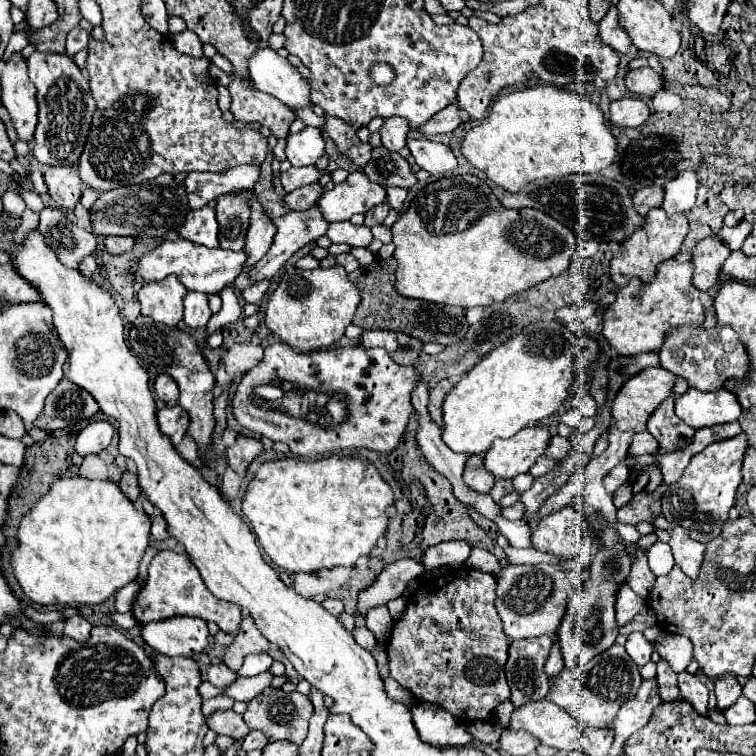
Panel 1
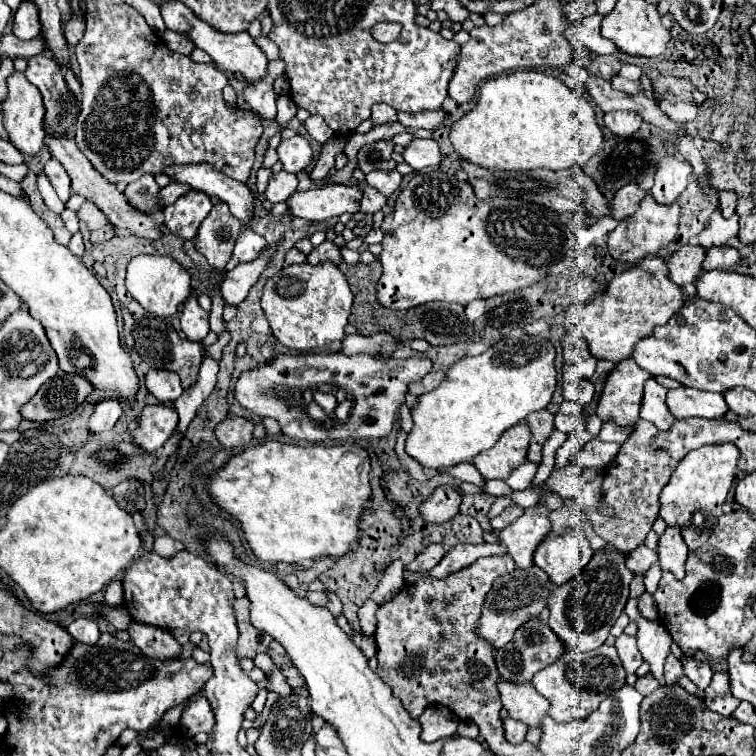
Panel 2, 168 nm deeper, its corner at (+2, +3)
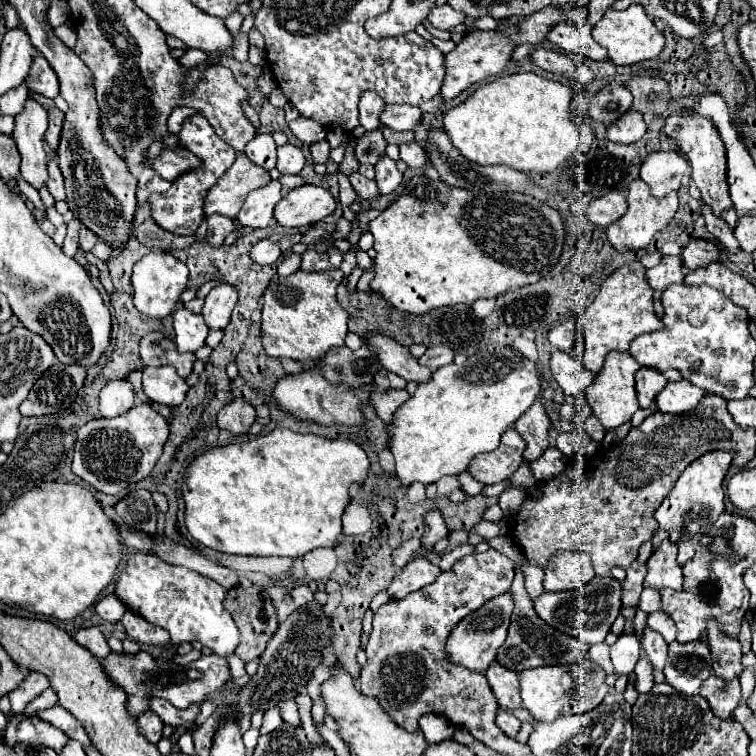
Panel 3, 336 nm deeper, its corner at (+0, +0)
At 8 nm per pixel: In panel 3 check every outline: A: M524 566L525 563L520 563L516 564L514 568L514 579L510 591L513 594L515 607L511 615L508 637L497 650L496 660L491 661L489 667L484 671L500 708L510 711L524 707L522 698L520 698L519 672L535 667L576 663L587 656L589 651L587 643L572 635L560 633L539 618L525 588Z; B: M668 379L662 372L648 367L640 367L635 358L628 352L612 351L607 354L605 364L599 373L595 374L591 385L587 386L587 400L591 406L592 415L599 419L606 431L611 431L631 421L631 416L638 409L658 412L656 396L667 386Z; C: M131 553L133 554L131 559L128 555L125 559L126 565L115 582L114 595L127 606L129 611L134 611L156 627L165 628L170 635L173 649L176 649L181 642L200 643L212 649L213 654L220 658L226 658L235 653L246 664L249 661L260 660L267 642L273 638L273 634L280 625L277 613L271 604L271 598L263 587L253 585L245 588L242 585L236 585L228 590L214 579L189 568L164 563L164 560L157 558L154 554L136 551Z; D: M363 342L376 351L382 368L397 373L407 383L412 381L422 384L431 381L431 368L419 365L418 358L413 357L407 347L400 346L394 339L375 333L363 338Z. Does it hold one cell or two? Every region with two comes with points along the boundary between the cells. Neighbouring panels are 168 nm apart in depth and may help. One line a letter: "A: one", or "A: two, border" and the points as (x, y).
A: two, border (496, 659), (500, 664), (517, 674)
B: two, border (640, 367), (634, 375), (636, 399), (640, 407)
C: two, border (227, 589), (223, 606), (239, 632), (238, 645), (234, 650), (235, 652)
D: one

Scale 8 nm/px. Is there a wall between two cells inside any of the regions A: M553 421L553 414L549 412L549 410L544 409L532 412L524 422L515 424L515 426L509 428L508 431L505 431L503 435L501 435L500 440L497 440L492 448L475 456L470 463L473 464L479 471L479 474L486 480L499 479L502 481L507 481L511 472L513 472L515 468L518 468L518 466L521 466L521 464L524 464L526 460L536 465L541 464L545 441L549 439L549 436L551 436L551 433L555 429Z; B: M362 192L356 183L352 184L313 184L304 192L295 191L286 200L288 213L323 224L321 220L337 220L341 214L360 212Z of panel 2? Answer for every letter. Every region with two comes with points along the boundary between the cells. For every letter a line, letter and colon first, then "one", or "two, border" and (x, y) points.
A: two, border (525, 421), (530, 432), (526, 452), (527, 459)
B: one

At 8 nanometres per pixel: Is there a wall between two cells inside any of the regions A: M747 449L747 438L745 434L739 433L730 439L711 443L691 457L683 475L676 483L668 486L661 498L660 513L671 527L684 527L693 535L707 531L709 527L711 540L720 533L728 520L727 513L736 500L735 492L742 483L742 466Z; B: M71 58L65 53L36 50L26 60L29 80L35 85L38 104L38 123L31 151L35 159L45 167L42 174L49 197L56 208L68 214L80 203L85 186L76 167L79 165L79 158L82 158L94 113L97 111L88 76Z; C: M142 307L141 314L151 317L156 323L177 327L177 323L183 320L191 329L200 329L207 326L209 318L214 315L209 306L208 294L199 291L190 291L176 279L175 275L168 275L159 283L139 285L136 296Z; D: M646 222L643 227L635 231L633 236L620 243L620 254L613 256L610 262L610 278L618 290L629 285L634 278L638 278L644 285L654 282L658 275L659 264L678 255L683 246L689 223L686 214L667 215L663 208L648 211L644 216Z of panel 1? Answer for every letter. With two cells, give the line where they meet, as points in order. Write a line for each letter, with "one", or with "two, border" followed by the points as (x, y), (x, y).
A: one
B: two, border (45, 167), (50, 165), (73, 166), (75, 168)
C: two, border (188, 290), (182, 298), (182, 319)
D: one

